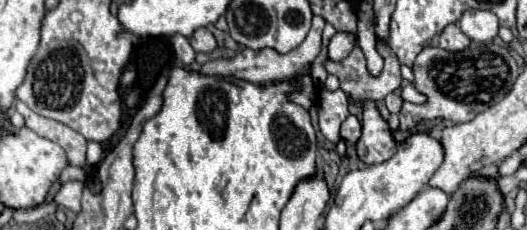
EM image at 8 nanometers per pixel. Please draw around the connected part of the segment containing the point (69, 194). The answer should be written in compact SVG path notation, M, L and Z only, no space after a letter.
M67 181L63 183L63 187L59 189L59 193L55 195L55 203L71 209L71 211L79 211L79 201L81 201L81 193L83 193L83 183L81 181Z

